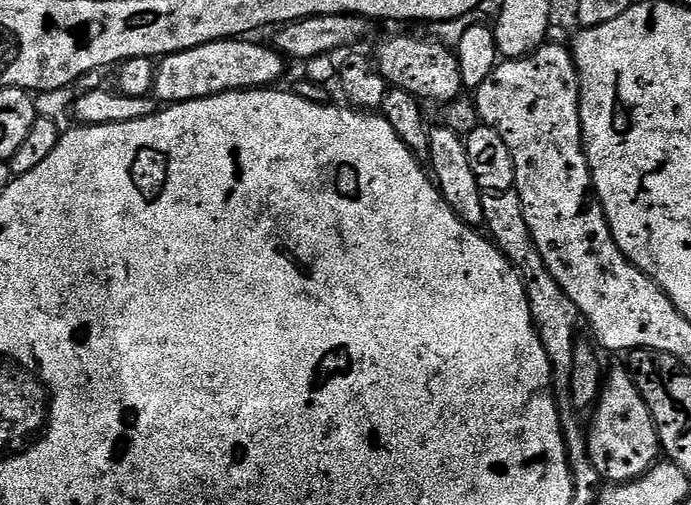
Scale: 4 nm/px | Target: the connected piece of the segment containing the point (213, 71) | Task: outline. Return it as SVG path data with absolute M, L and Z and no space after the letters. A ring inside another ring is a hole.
M248 38L206 42L194 50L163 57L157 63L152 96L161 105L181 104L198 98L210 98L223 92L245 92L247 88L267 88L284 76L285 57L275 47L251 44Z

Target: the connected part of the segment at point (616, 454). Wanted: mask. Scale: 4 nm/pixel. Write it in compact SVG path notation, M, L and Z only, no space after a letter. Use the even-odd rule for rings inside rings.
M620 366L607 373L591 416L592 425L586 428L588 449L590 462L594 470L598 470L601 481L612 486L628 484L645 476L661 459L662 449L656 423L627 367Z

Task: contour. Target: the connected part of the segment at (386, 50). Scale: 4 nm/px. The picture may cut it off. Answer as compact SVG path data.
M392 36L381 42L374 55L374 63L391 87L406 90L406 94L414 94L421 102L433 100L436 104L447 106L461 99L465 91L455 51L436 40L423 40L420 36Z

